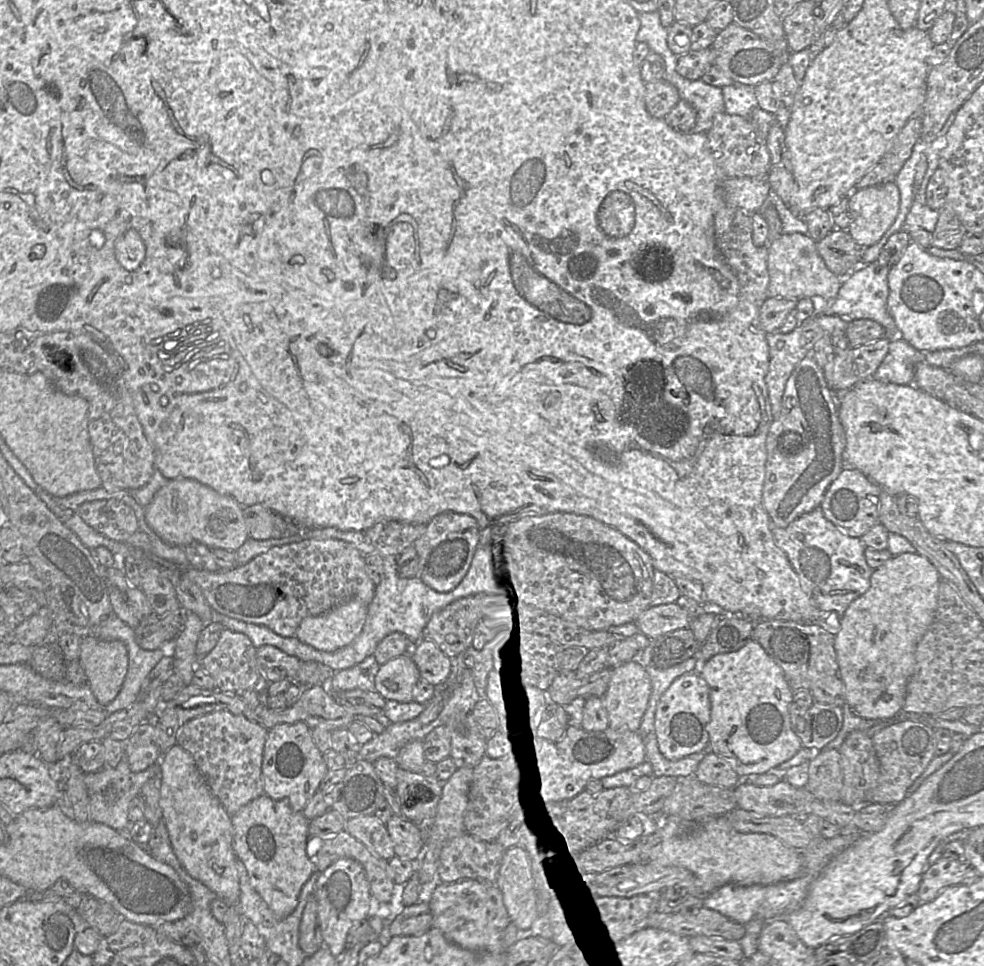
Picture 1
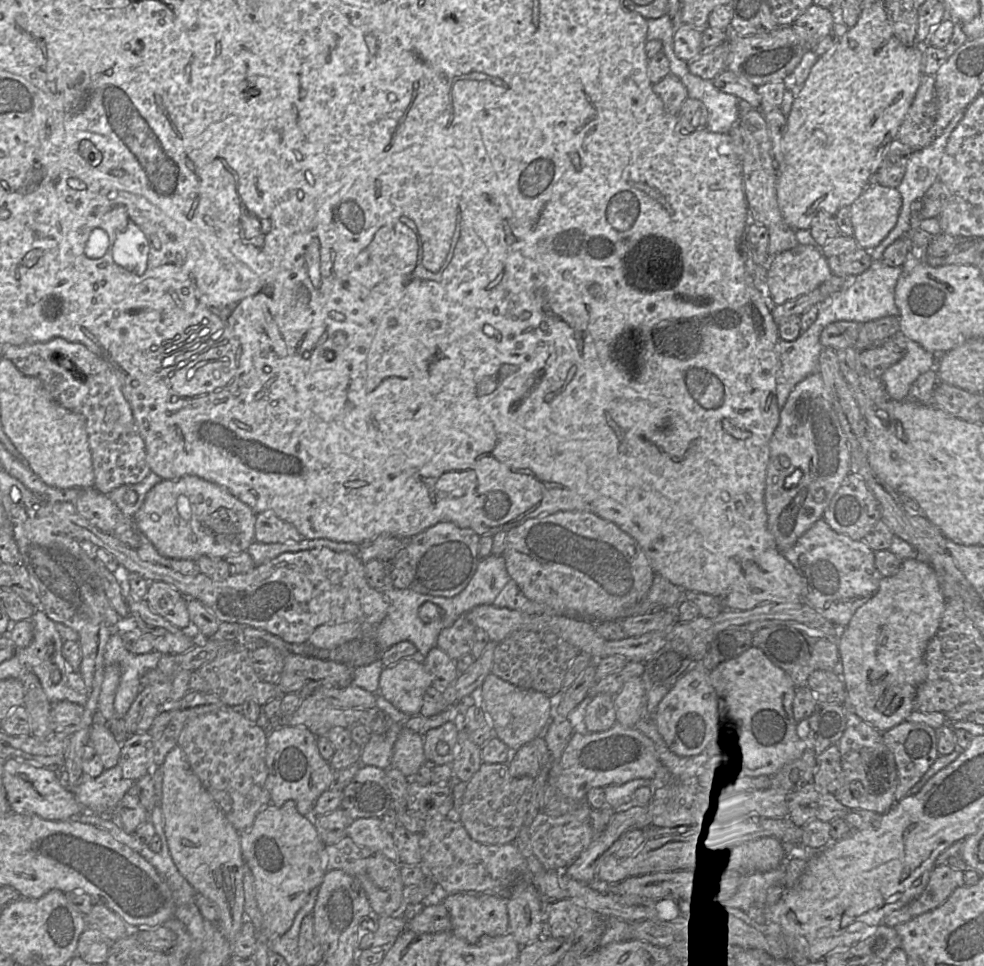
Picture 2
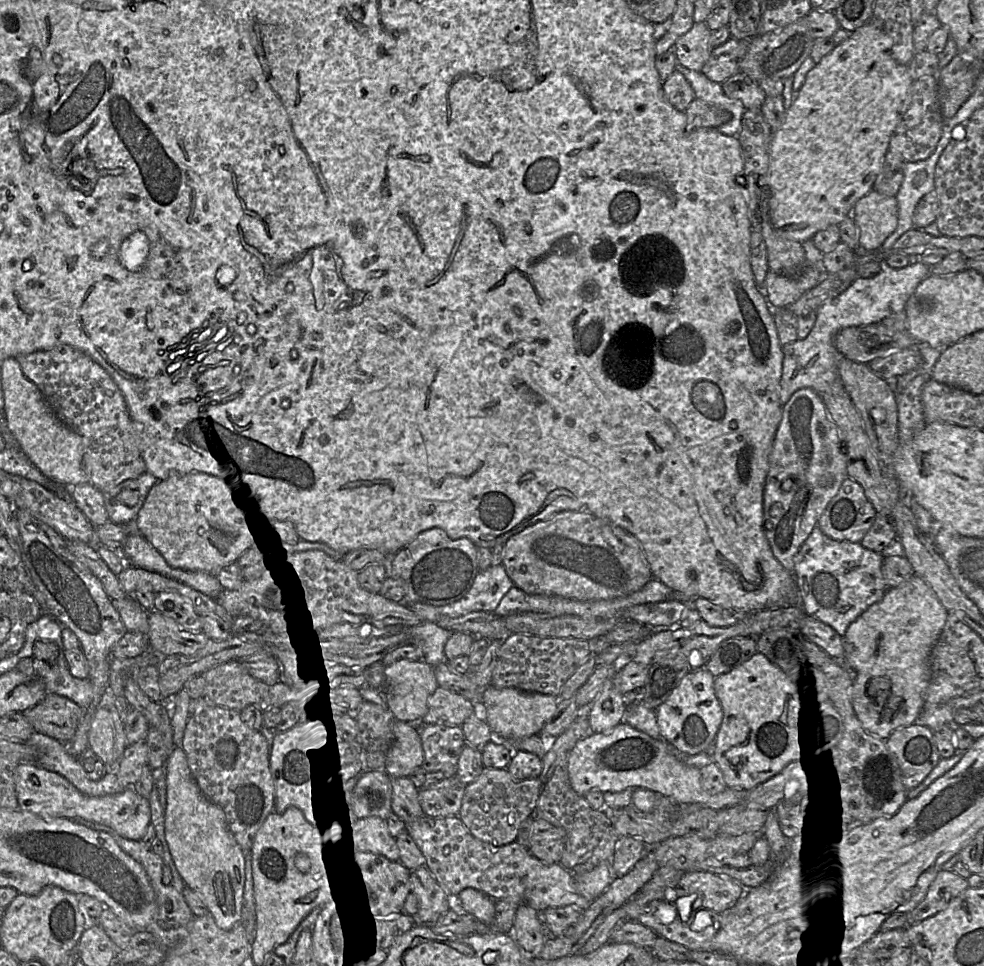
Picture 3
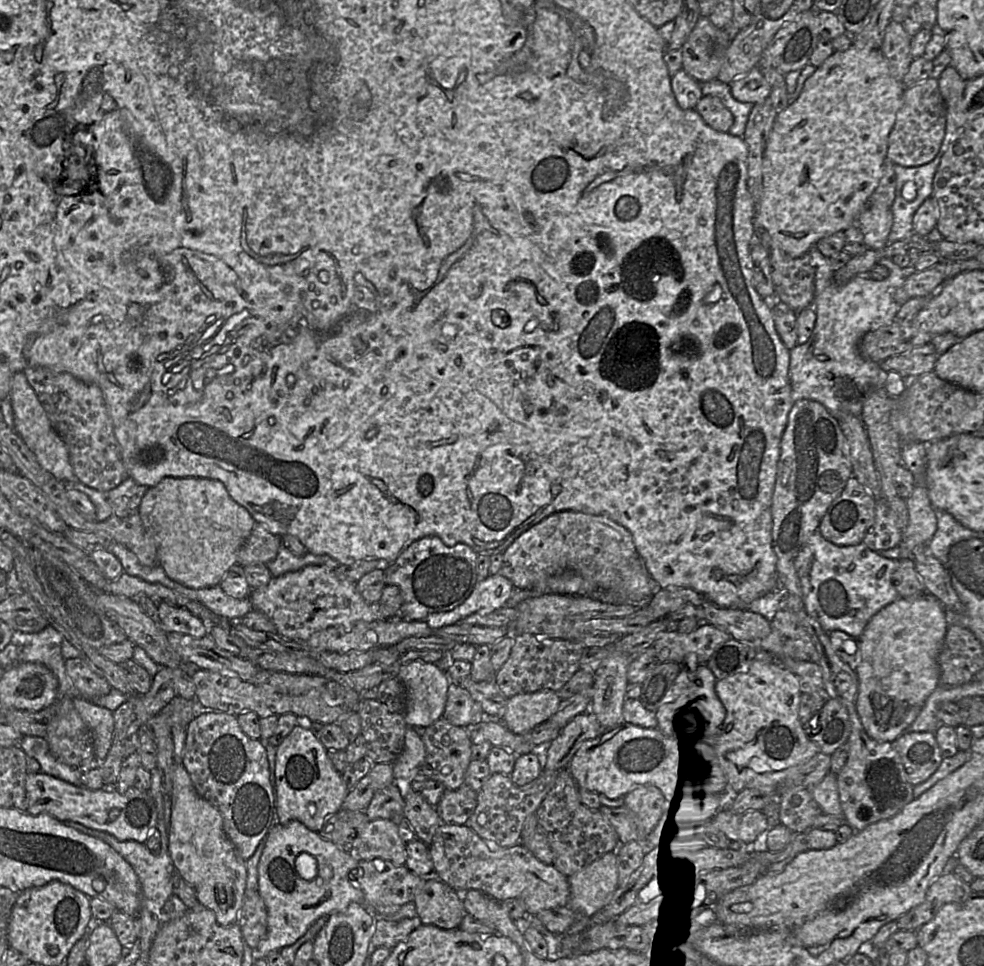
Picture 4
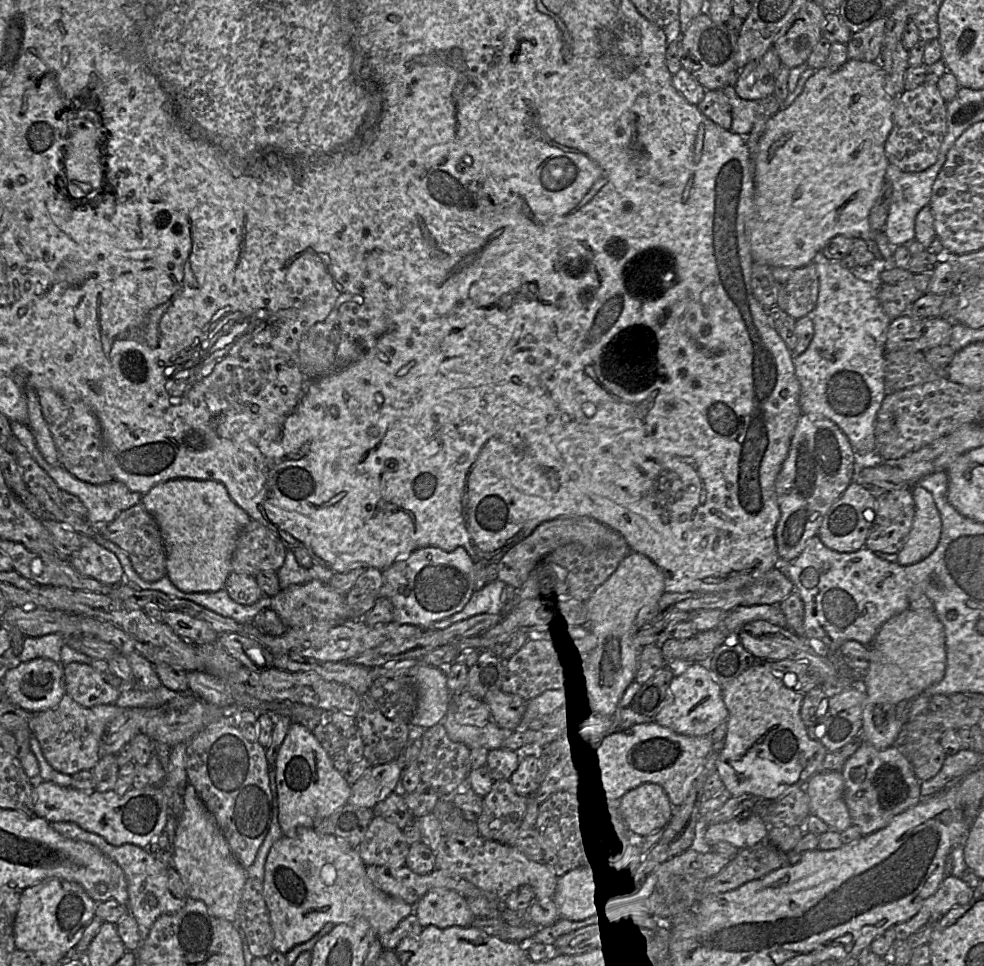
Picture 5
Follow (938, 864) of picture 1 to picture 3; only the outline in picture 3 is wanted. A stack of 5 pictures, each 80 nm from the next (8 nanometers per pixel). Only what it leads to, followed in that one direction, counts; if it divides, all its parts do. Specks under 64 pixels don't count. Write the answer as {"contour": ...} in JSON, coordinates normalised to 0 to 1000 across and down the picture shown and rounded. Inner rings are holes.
{"contour":[[[955,901],[939,931],[926,943],[920,946],[921,959],[932,957],[958,942],[964,933],[984,919],[981,909],[966,901]]]}

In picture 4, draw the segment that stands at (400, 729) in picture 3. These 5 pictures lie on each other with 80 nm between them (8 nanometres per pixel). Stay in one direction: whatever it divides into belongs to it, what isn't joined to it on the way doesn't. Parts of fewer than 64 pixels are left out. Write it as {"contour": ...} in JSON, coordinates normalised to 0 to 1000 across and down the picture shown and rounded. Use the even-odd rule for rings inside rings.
{"contour":[[[414,752],[410,778],[398,791],[401,806],[414,806],[427,795],[433,782],[432,771],[419,752]]]}

